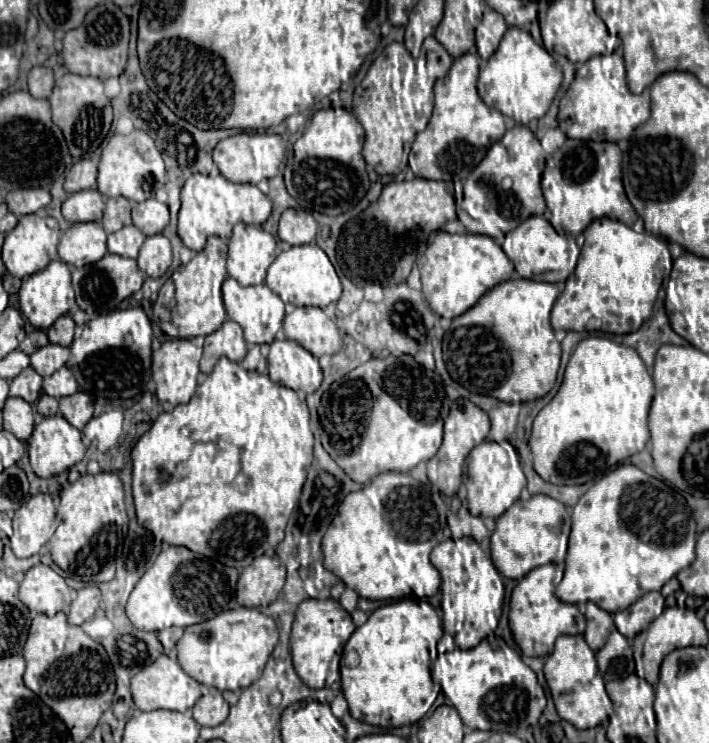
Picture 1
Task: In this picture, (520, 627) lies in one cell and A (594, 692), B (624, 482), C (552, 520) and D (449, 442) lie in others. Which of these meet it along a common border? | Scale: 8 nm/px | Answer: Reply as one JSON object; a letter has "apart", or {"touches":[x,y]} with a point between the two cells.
{"A":{"touches":[558,637]},"B":{"touches":[557,596]},"C":{"touches":[538,566]},"D":"apart"}

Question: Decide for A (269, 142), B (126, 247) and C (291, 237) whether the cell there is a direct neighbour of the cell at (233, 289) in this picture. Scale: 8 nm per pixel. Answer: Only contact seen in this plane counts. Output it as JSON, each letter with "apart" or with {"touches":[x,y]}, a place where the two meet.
{"A":"apart","B":"apart","C":"apart"}

